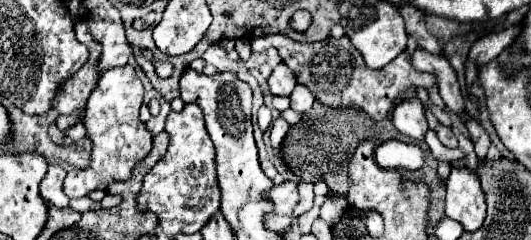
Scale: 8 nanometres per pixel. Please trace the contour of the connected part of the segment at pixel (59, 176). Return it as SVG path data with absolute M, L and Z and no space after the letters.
M49 165L49 171L45 175L45 179L39 185L41 191L41 199L45 199L45 203L55 205L55 207L67 207L69 205L69 197L63 193L63 179L65 179L65 169L59 165Z

